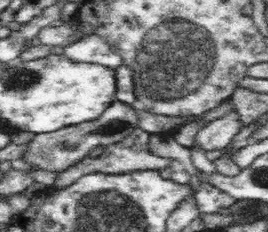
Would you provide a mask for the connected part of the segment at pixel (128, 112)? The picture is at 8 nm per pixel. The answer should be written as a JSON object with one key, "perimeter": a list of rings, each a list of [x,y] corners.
{"perimeter":[[[116,100],[99,118],[91,120],[91,122],[81,122],[81,124],[73,126],[64,126],[53,132],[34,134],[33,139],[26,143],[27,150],[21,160],[31,164],[35,170],[42,169],[59,174],[68,166],[74,165],[79,159],[87,156],[93,148],[117,144],[117,142],[125,140],[127,136],[131,136],[133,130],[138,128],[136,124],[139,124],[139,120],[141,120],[137,106],[138,104]]]}

